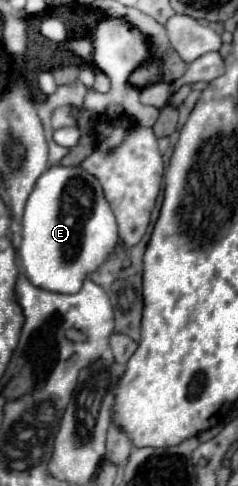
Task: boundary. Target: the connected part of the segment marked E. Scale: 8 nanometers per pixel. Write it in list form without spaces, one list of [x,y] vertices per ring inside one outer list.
[[[49,167],[39,181],[35,183],[23,215],[23,241],[17,253],[23,265],[23,273],[27,279],[41,289],[55,293],[77,293],[83,285],[83,279],[93,273],[115,249],[117,243],[117,223],[111,213],[109,203],[103,197],[103,189],[99,181],[89,175],[83,167]]]

